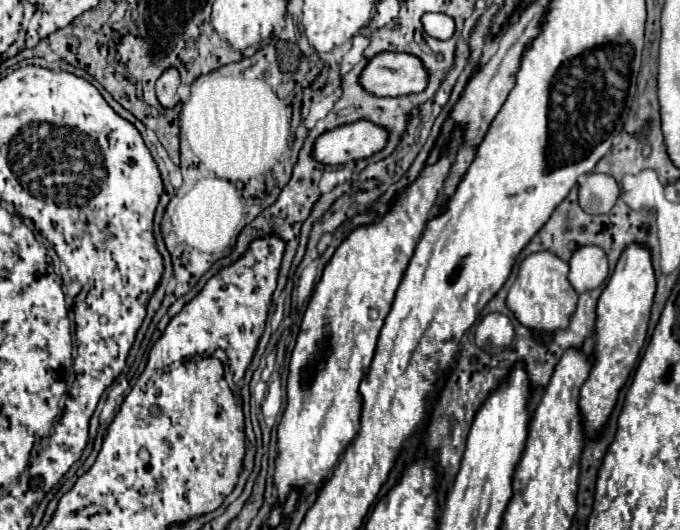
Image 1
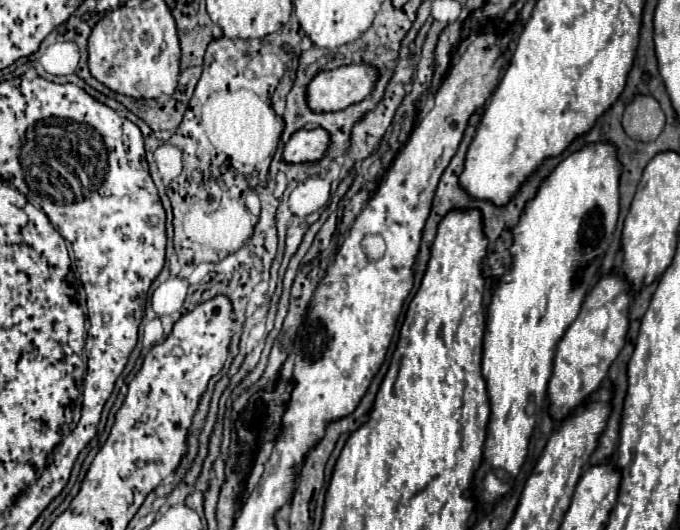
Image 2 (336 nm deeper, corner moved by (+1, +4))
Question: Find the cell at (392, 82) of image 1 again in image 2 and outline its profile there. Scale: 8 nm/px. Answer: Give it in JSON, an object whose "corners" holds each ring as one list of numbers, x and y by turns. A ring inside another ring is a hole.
{"corners":[[359,62,359,64,349,64,349,66,341,66,329,72,319,72,309,88,307,88,307,102,311,104,311,108,315,108,315,112,335,112,335,110,343,110,349,104,357,104,361,102,373,88,375,82,379,78,379,70,371,64]]}

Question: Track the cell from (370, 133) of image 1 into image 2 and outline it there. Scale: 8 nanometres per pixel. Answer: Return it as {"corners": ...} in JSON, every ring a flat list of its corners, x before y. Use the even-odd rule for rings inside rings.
{"corners":[[317,126,313,130,295,132,285,144,283,158,285,162,319,162,331,146,331,136,325,128]]}

